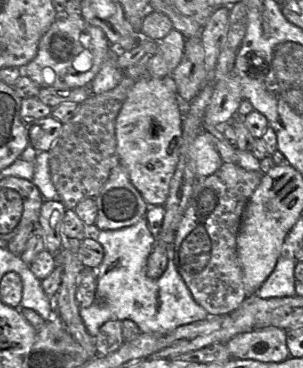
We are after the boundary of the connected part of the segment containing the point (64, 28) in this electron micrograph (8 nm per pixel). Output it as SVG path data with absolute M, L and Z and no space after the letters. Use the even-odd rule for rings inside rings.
M57 17L42 37L35 59L18 69L40 87L58 90L90 89L111 47L104 33L99 28L88 26L85 20Z

